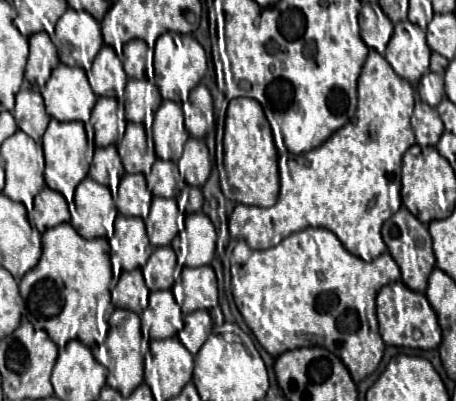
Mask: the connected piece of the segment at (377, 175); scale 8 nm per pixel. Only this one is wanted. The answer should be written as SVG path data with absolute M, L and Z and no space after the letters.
M369 51L369 57L363 65L357 84L357 115L351 123L335 131L321 147L311 149L301 155L289 155L287 167L291 175L291 183L283 183L281 171L281 193L273 207L249 207L237 205L229 217L229 235L235 239L247 241L251 249L269 249L279 245L285 237L295 231L311 227L323 227L337 235L343 247L361 257L363 261L371 261L387 251L381 239L381 225L398 211L402 204L401 177L395 177L394 172L400 172L403 153L415 145L415 135L411 129L411 115L415 105L415 92L409 81L403 81L395 75L391 65L377 51Z

